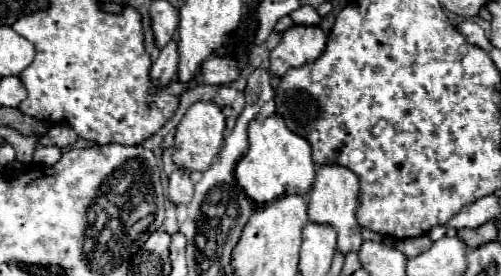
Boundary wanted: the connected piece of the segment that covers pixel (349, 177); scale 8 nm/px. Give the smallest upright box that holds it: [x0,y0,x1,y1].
[308,164,362,252]

